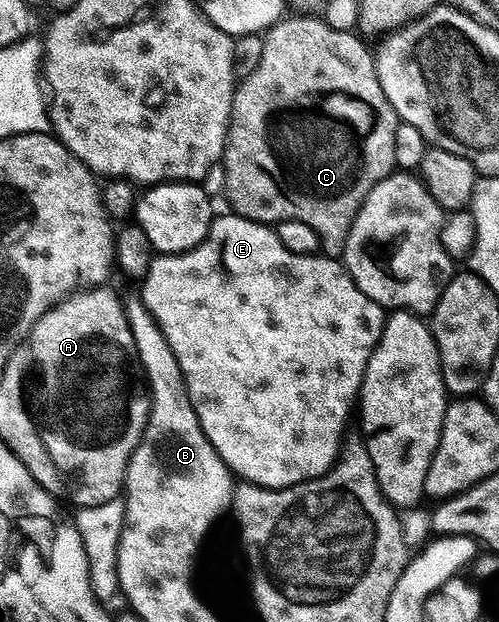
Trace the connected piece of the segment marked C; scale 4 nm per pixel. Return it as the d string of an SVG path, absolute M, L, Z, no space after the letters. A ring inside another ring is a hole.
M283 17L265 32L259 64L235 86L230 110L230 128L226 130L226 149L220 160L220 171L222 167L222 175L226 178L226 199L230 202L229 210L233 214L243 215L245 219L267 225L276 225L280 221L304 221L304 225L315 231L321 254L338 257L346 248L346 238L352 229L356 213L362 208L362 202L377 183L384 181L395 170L396 131L400 120L388 97L384 97L384 89L380 89L375 52L369 51L361 43L363 40L354 31L332 29L322 17L298 18L302 19Z

